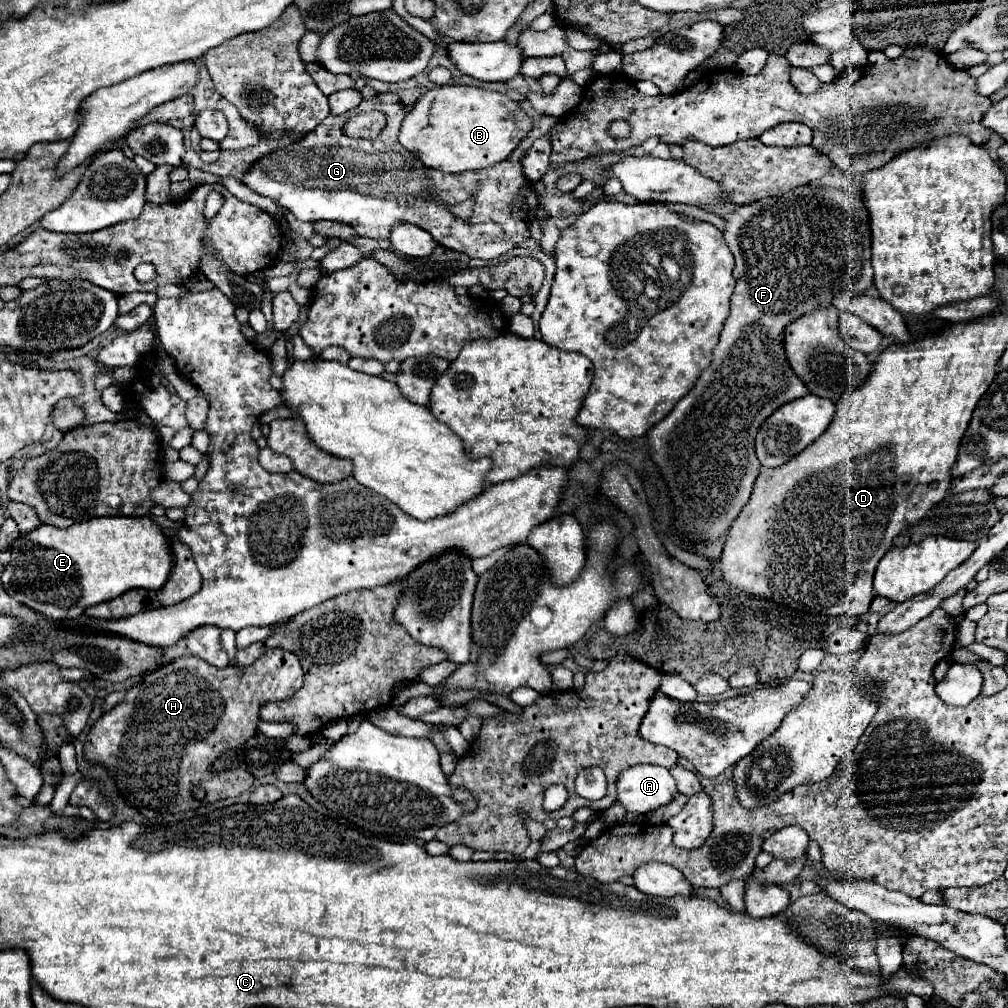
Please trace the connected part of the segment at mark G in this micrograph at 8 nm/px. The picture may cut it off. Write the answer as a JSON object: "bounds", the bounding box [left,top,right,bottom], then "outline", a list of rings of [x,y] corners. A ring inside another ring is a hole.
{"bounds":[244,92,530,260],"outline":[[[394,92],[376,94],[370,100],[362,100],[360,108],[356,108],[350,114],[344,114],[344,116],[330,114],[312,134],[294,142],[294,148],[286,146],[282,150],[276,150],[276,152],[264,156],[262,160],[258,160],[252,166],[252,170],[248,170],[248,174],[244,176],[244,184],[250,190],[254,190],[262,196],[268,196],[276,204],[288,208],[298,220],[304,220],[304,222],[318,222],[318,220],[344,222],[344,224],[350,224],[360,236],[374,238],[374,240],[388,238],[390,230],[396,224],[410,222],[410,224],[416,224],[416,226],[428,230],[438,244],[442,244],[450,250],[464,252],[470,258],[494,260],[494,258],[510,252],[514,246],[522,246],[530,238],[526,216],[514,204],[514,198],[518,196],[518,192],[530,184],[520,162],[504,160],[500,164],[494,164],[492,168],[482,168],[480,172],[464,172],[464,174],[442,174],[432,168],[424,170],[424,166],[418,162],[418,158],[412,152],[404,150],[404,146],[400,146],[400,142],[398,142],[398,132],[400,132],[404,116],[406,116],[406,108],[400,102],[398,94],[394,94]],[[360,110],[384,110],[386,112],[388,124],[378,138],[354,140],[354,138],[348,138],[342,134],[344,120],[350,118],[350,114],[358,114]],[[470,196],[474,198],[474,214],[472,214],[472,222],[464,222],[464,220],[456,218],[448,210],[448,206],[460,204],[460,202],[468,200]]]}

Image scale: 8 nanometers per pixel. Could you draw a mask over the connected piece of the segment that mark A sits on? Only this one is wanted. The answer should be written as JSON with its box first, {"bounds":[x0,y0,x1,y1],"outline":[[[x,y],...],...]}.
{"bounds":[618,764,678,814],"outline":[[[642,764],[620,774],[618,802],[632,814],[648,814],[666,806],[678,794],[676,780],[668,768]]]}

